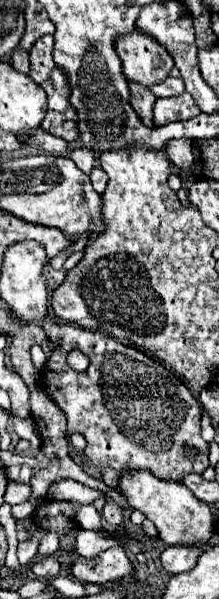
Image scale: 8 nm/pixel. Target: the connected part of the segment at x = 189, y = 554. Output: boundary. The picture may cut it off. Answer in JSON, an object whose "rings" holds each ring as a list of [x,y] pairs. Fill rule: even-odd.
{"rings":[[[169,546],[161,554],[161,564],[169,574],[181,574],[195,568],[201,552],[203,550],[195,546]]]}

